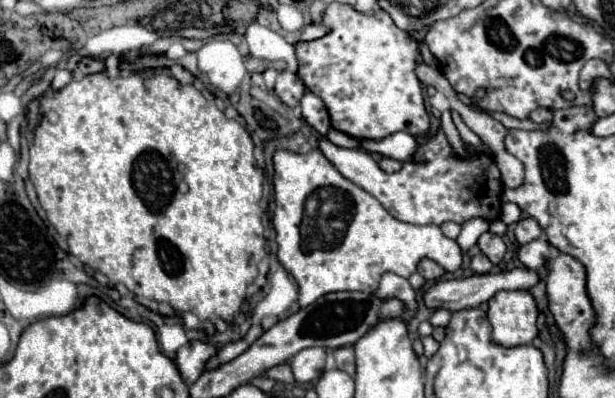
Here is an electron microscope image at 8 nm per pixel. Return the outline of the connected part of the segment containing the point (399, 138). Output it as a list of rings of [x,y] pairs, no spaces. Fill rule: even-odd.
[[[396,132],[382,140],[362,140],[360,142],[360,148],[364,148],[366,152],[376,152],[376,154],[400,160],[400,162],[410,160],[416,152],[416,146],[418,142],[408,132]]]

